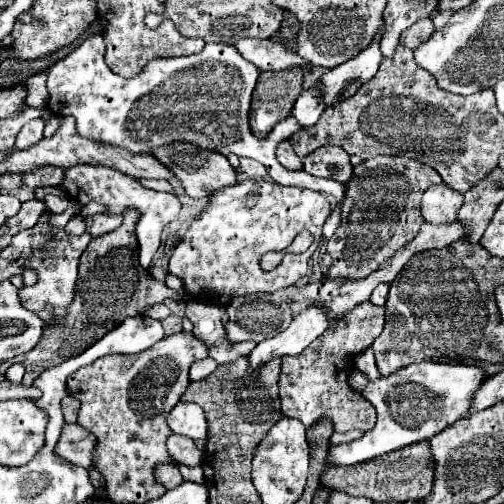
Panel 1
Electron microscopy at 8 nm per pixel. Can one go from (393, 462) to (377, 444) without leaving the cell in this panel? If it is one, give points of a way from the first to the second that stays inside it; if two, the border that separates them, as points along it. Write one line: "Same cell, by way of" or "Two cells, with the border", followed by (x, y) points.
Two cells, with the border (333, 466), (362, 464), (366, 461), (374, 460), (376, 457), (383, 457), (398, 449), (406, 448), (408, 445), (428, 442)

